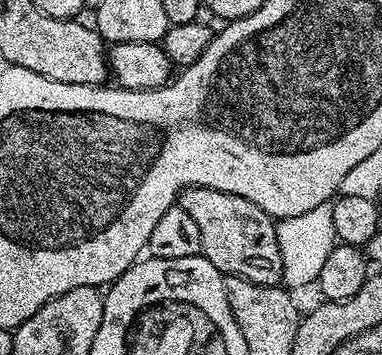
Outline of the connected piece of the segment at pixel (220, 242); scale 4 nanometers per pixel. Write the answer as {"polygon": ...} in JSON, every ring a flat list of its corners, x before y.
{"polygon":[[187,187,179,194,177,205,193,217,201,232,201,254,224,276,245,277,257,285,278,287,283,283,281,245,277,245,276,220,253,201,208,187]]}

